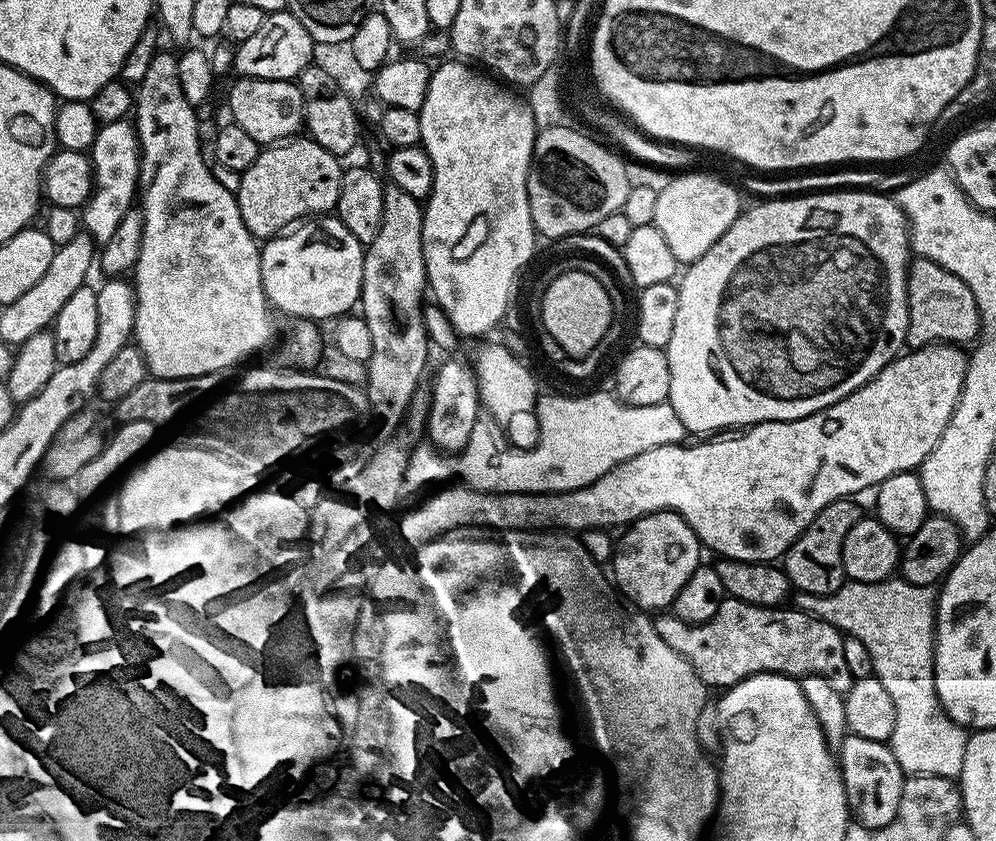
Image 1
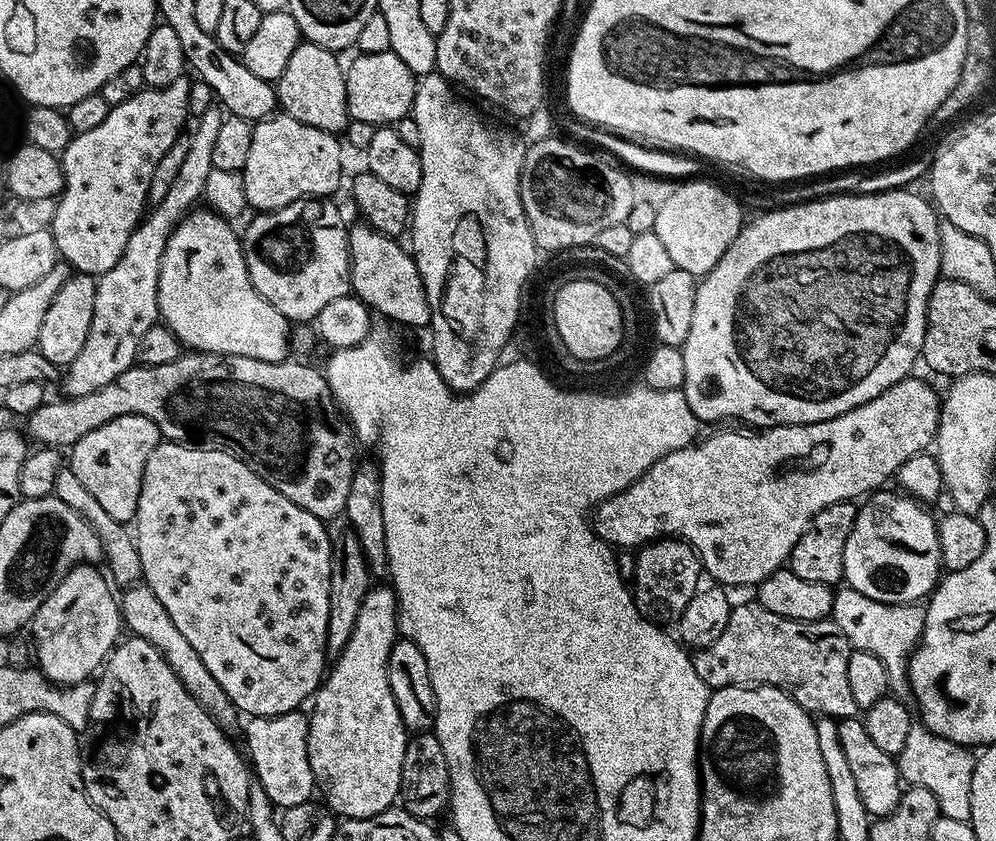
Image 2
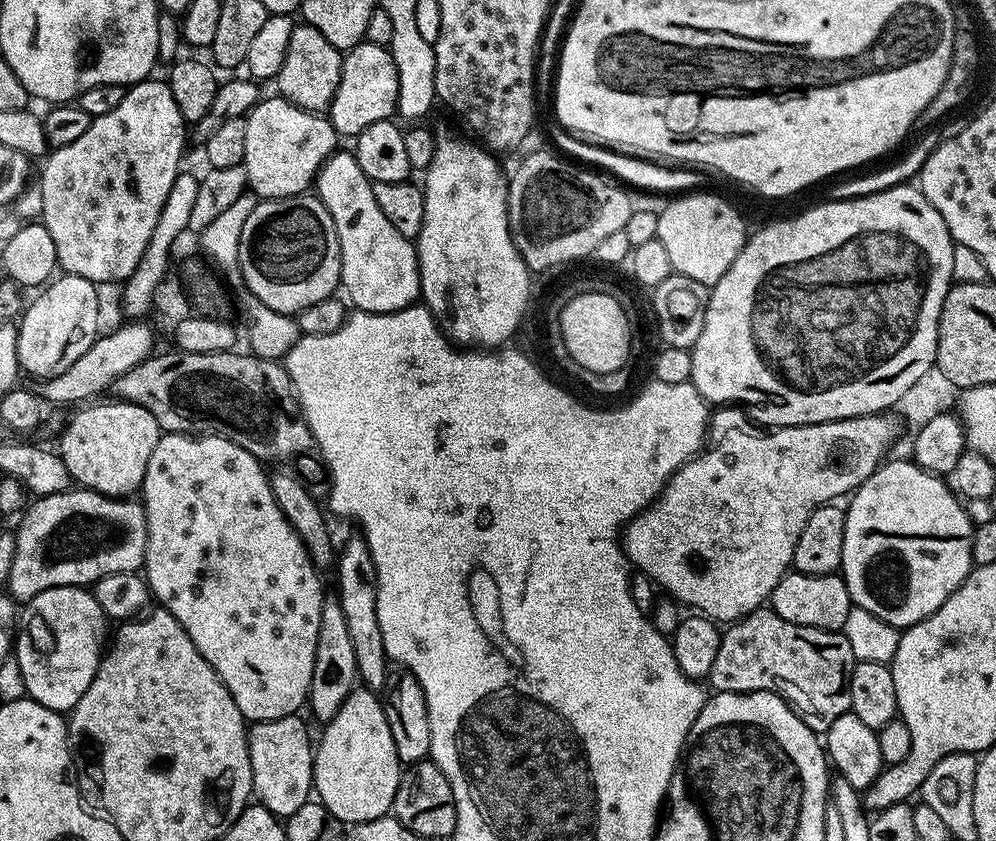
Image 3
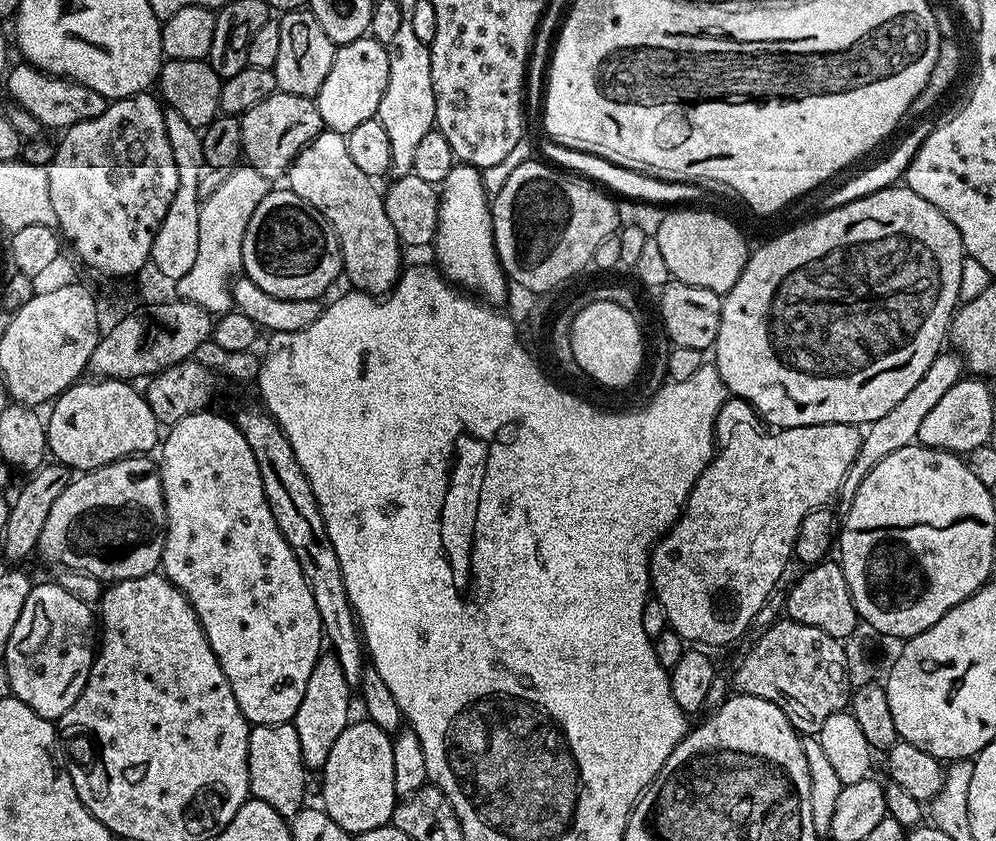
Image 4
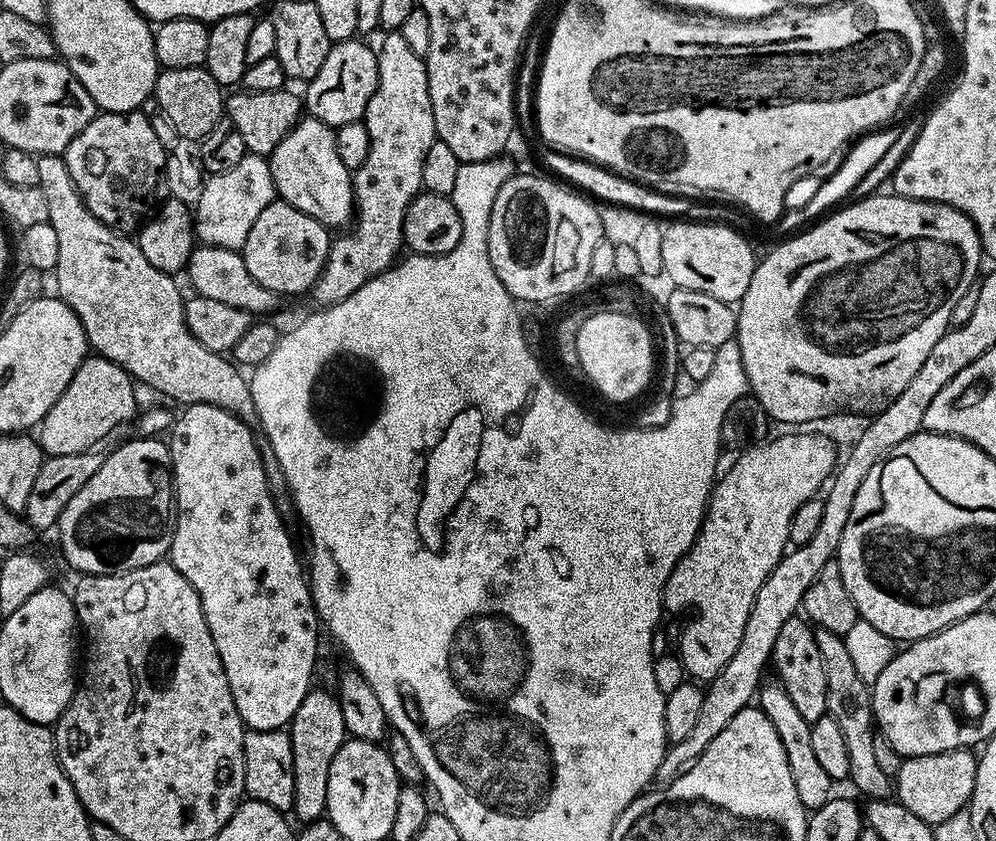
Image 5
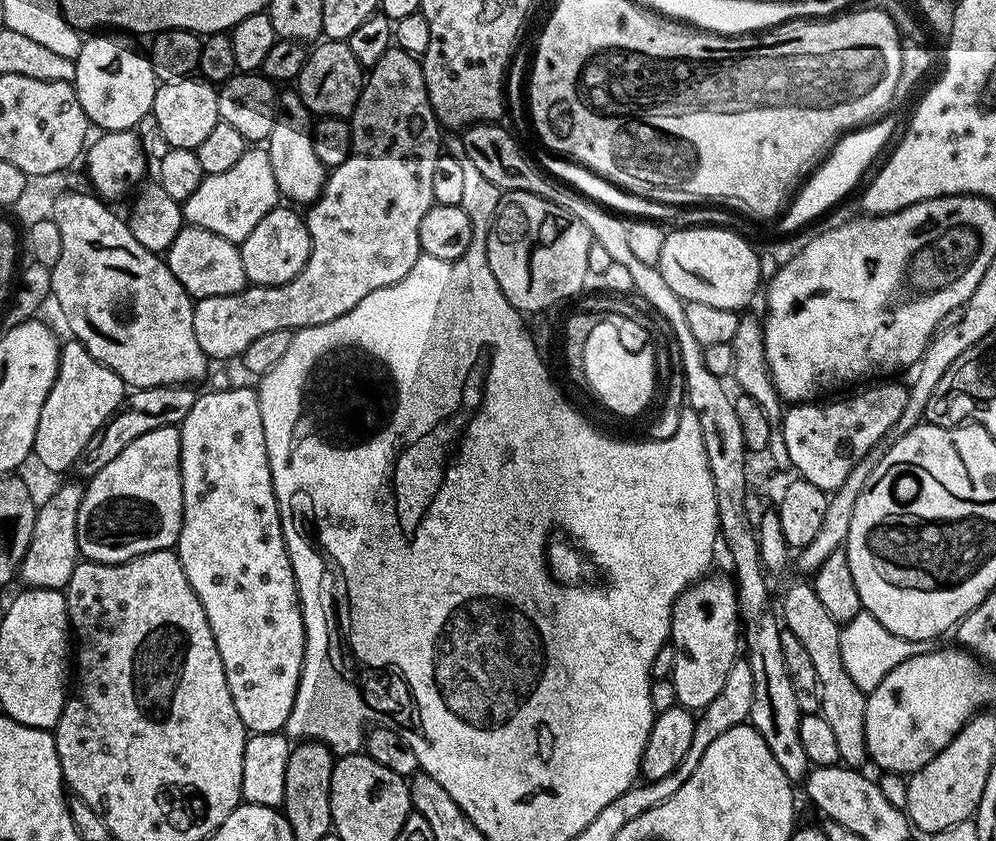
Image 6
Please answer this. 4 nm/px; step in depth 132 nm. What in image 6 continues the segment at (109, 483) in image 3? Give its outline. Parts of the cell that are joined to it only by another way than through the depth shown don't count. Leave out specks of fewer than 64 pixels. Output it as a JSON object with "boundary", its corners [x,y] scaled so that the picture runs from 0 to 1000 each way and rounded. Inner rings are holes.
{"boundary":[[[72,402],[69,409],[65,408],[60,416],[58,445],[54,459],[50,459],[50,468],[46,468],[46,478],[42,483],[42,492],[38,497],[38,511],[34,516],[34,547],[37,547],[48,561],[64,561],[68,555],[75,553],[88,532],[90,521],[94,521],[94,511],[114,492],[116,484],[124,477],[127,458],[124,452],[114,445],[102,430],[98,430],[86,417],[80,405]]]}

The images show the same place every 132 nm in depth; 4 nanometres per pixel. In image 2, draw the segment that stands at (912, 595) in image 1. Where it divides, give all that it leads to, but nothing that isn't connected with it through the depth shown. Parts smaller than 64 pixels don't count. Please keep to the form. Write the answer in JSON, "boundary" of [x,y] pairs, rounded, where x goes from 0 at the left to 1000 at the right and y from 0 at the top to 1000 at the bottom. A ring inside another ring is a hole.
{"boundary":[[[847,697],[835,710],[834,737],[845,749],[852,767],[858,774],[878,778],[890,794],[890,806],[895,826],[908,830],[913,826],[912,784],[916,774],[924,765],[924,756],[928,753],[927,717],[891,718],[878,716],[878,711],[869,711],[869,706],[861,706],[861,702]],[[918,863],[910,873],[910,887],[902,900],[904,926],[909,933],[929,937],[938,944],[944,969],[975,976],[974,930],[978,920],[980,899],[969,886],[959,885],[938,873],[927,863]]]}

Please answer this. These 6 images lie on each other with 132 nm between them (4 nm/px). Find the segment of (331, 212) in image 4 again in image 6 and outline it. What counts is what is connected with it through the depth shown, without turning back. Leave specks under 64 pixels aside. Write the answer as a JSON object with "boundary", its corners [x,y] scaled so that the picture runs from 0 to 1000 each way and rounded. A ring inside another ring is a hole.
{"boundary":[[[282,108],[278,113],[275,155],[271,155],[269,161],[267,180],[271,188],[271,197],[275,202],[275,216],[279,216],[282,234],[297,245],[314,243],[321,234],[327,213],[325,195],[319,188],[319,183],[315,183],[314,138],[315,134],[303,121],[300,109]]]}

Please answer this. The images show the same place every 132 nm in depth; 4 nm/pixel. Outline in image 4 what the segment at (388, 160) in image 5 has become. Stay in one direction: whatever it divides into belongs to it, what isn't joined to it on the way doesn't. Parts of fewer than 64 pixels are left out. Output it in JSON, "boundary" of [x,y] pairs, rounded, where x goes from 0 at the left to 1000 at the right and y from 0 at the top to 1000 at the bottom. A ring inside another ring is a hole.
{"boundary":[[[409,26],[400,31],[400,40],[396,40],[396,50],[389,54],[389,58],[392,88],[388,98],[388,112],[384,112],[377,141],[384,145],[388,161],[392,164],[392,205],[395,210],[400,210],[413,206],[416,182],[423,171],[424,163],[435,157],[438,151],[438,113],[432,78],[434,58],[416,42],[416,31]]]}

